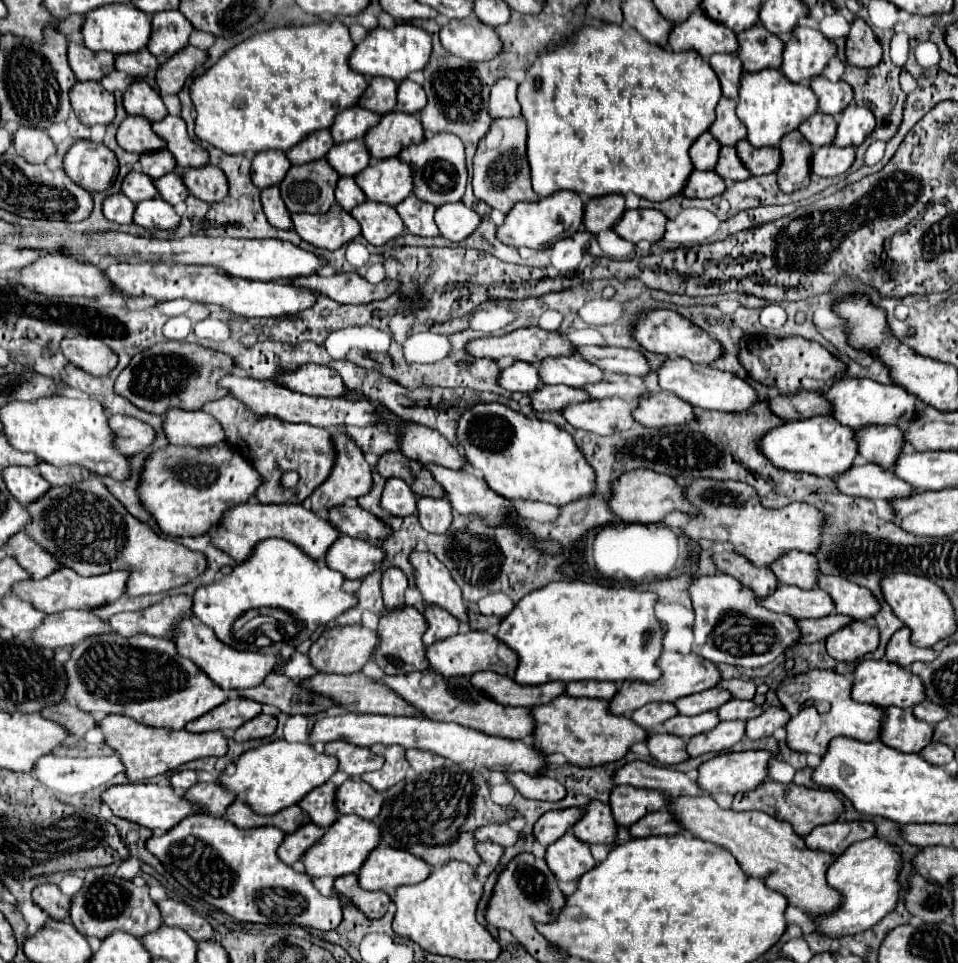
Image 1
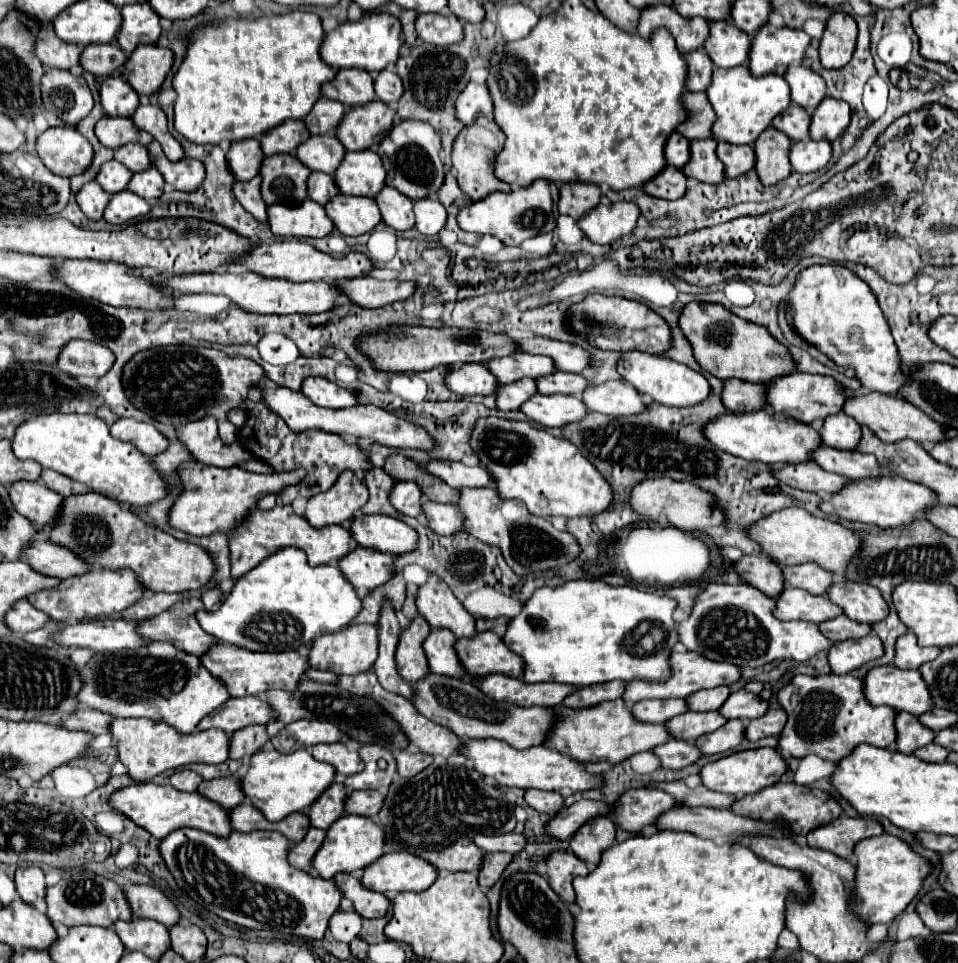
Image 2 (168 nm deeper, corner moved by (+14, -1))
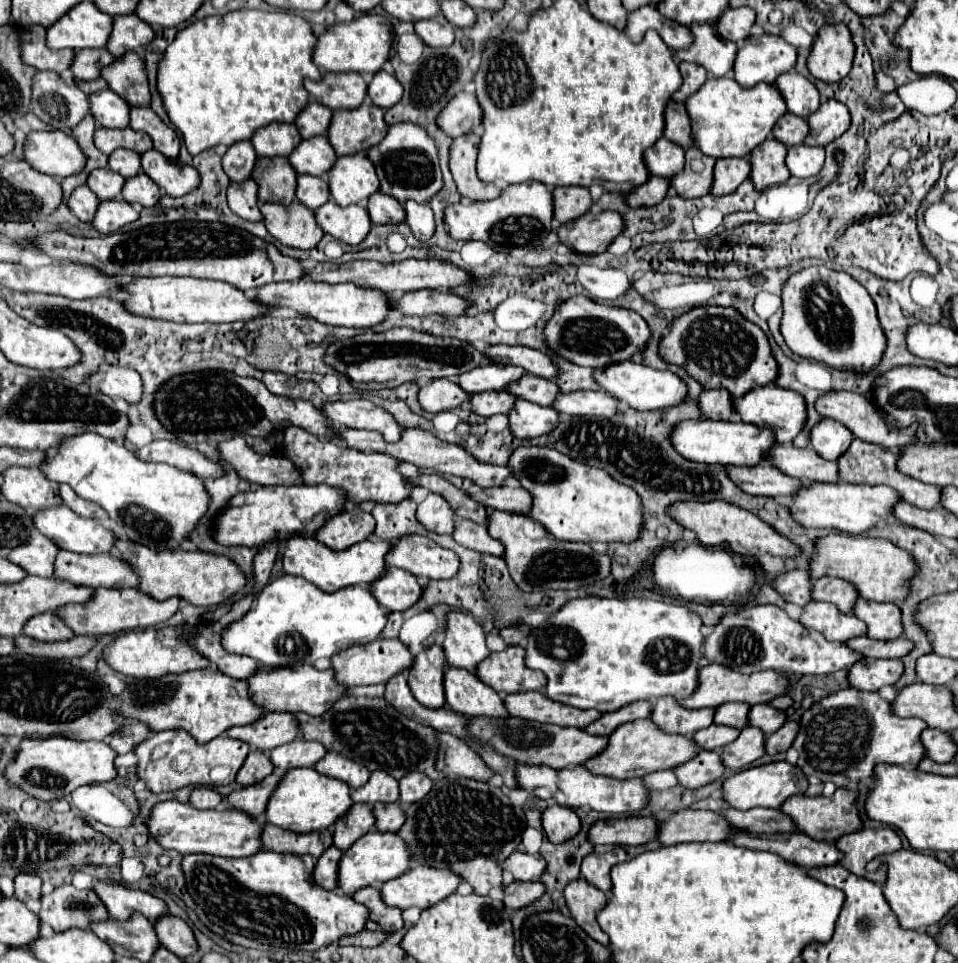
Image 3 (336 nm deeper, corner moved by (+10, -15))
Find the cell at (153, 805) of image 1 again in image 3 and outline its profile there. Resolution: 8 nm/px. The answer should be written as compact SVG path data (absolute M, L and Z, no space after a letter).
M160 801L152 807L146 821L150 835L164 847L174 849L182 855L188 853L208 853L220 857L250 857L260 851L260 831L262 823L250 815L234 809L226 811L200 811L188 803L180 801Z

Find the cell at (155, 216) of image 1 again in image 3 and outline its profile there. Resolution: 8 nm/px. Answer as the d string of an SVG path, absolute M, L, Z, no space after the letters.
M118 197L118 199L112 199L112 201L100 203L92 225L102 235L110 235L110 233L116 233L118 229L122 229L124 225L134 223L138 217L140 217L140 213L132 205L128 205L128 201Z

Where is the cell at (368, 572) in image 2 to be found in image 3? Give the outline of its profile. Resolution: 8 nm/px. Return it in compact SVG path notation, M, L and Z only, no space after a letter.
M388 567L384 579L370 583L370 591L386 611L404 611L420 599L422 585L408 571Z

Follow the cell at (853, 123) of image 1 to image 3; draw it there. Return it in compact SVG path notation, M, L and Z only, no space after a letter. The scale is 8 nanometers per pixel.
M830 99L830 101L822 103L820 109L808 117L808 125L810 125L810 133L804 143L816 145L816 147L826 147L848 131L850 111L840 101Z

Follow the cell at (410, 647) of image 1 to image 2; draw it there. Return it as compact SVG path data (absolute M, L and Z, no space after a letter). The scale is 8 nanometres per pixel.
M416 617L412 625L406 631L402 631L402 639L396 649L396 665L398 665L400 675L412 685L428 677L430 673L428 659L422 649L422 643L430 635L430 631L432 627L428 625L424 617Z

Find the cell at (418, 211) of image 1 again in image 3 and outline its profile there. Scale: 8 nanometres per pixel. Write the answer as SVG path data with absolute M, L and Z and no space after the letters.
M380 191L376 195L372 195L372 199L368 199L368 213L370 213L370 219L374 225L404 223L404 207L396 199L392 199Z

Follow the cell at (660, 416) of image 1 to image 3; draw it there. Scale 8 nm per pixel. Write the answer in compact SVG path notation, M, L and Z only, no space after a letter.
M572 391L562 393L554 401L554 409L566 415L598 415L608 419L620 413L620 401L612 399L606 391Z

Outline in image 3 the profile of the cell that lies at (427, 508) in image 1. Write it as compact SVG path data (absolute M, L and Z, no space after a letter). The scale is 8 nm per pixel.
M456 519L456 527L452 531L452 537L456 543L460 543L466 549L480 551L480 553L490 553L490 555L502 555L504 547L500 541L492 539L488 531L484 533L484 525L478 525L468 519Z

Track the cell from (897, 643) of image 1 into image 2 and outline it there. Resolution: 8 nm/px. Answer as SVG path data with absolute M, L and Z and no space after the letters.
M906 633L896 643L894 665L900 669L918 669L920 665L934 661L940 655L938 647L920 647L912 633Z

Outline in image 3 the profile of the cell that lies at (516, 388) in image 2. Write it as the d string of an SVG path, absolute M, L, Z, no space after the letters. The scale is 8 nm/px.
M484 391L470 397L470 405L474 413L482 417L492 417L496 413L508 415L508 411L512 409L512 403L516 403L516 395L508 391Z

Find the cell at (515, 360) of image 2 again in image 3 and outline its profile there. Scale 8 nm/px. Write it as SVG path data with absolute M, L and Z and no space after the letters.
M488 363L484 367L476 367L472 371L466 371L458 377L458 385L466 393L480 393L480 391L502 391L508 387L508 383L514 383L526 375L524 369L512 367L512 365L500 365L500 363Z

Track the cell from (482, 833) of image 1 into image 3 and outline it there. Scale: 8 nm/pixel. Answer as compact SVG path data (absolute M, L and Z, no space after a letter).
M514 851L508 859L500 861L500 867L504 871L510 871L514 879L520 881L532 881L542 875L546 861L538 853L526 853L526 851Z

